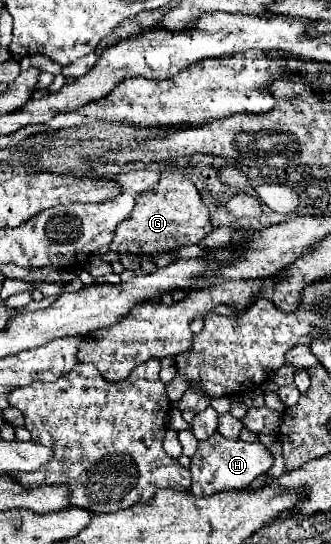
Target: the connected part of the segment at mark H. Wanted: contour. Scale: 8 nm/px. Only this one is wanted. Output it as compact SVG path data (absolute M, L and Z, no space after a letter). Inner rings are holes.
M213 434L209 440L197 444L197 452L191 456L191 492L195 496L211 496L215 492L225 490L239 490L249 486L257 476L265 474L273 464L271 454L259 442L241 442L241 440L227 440L221 434Z

